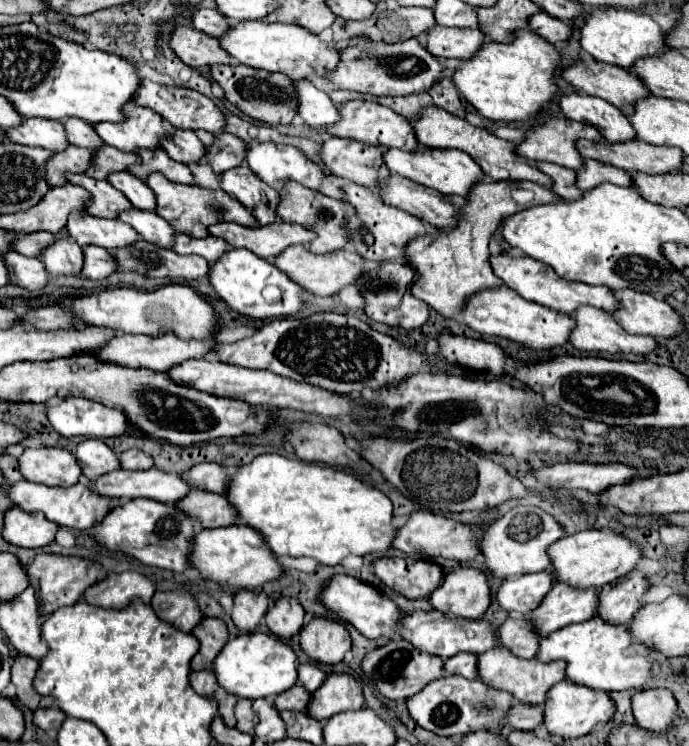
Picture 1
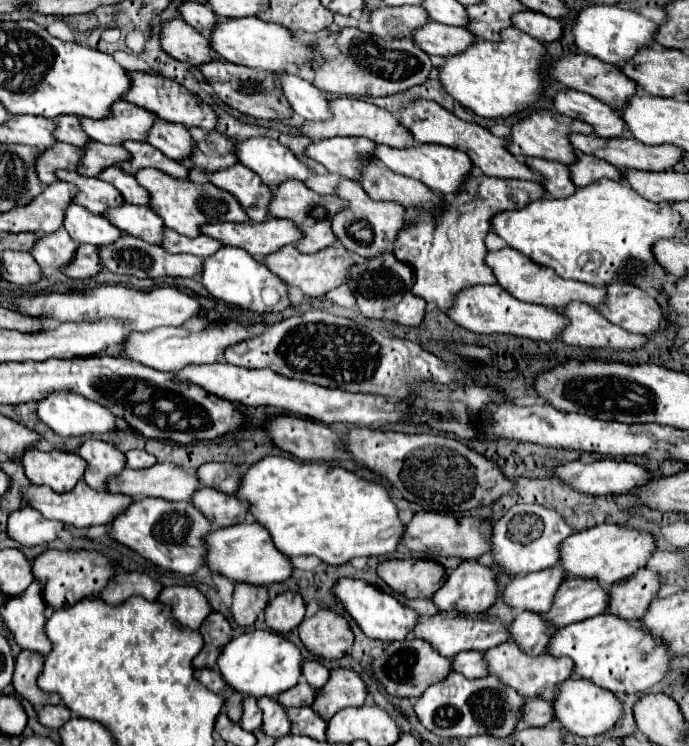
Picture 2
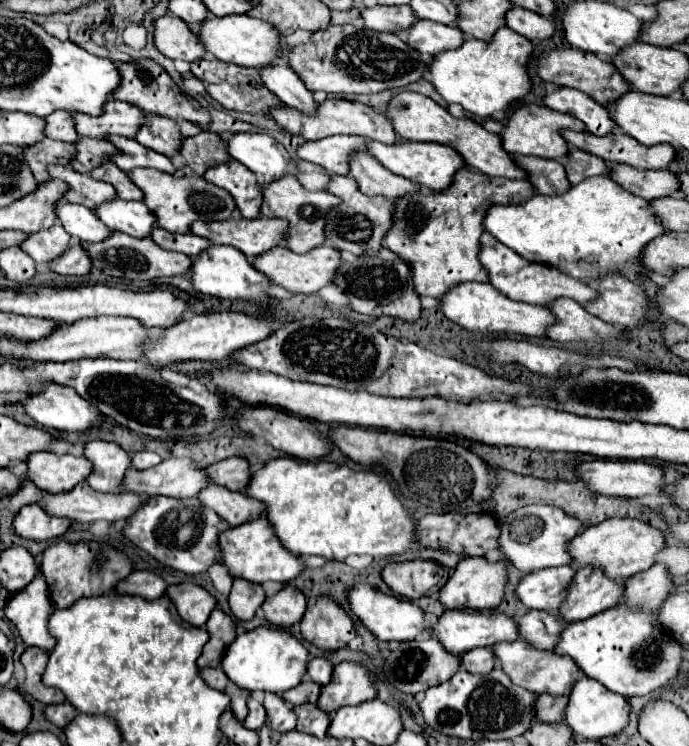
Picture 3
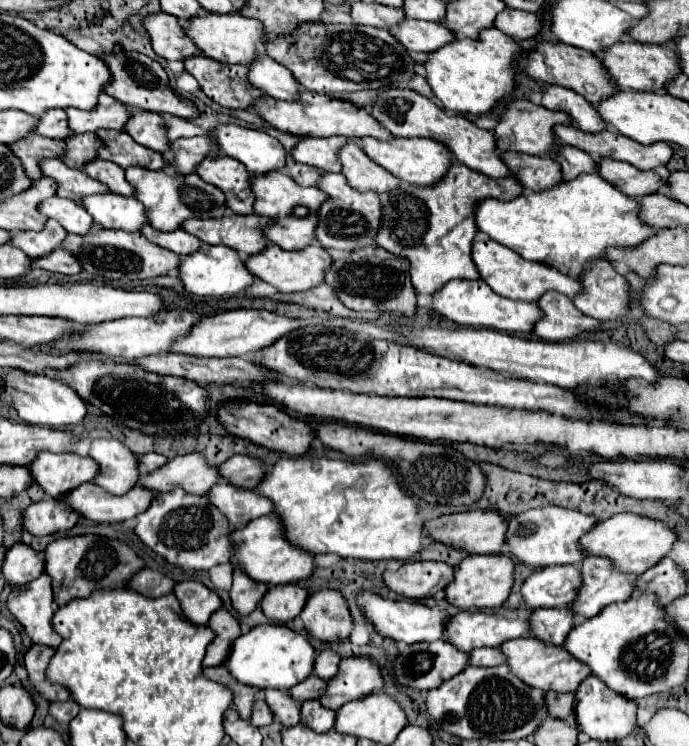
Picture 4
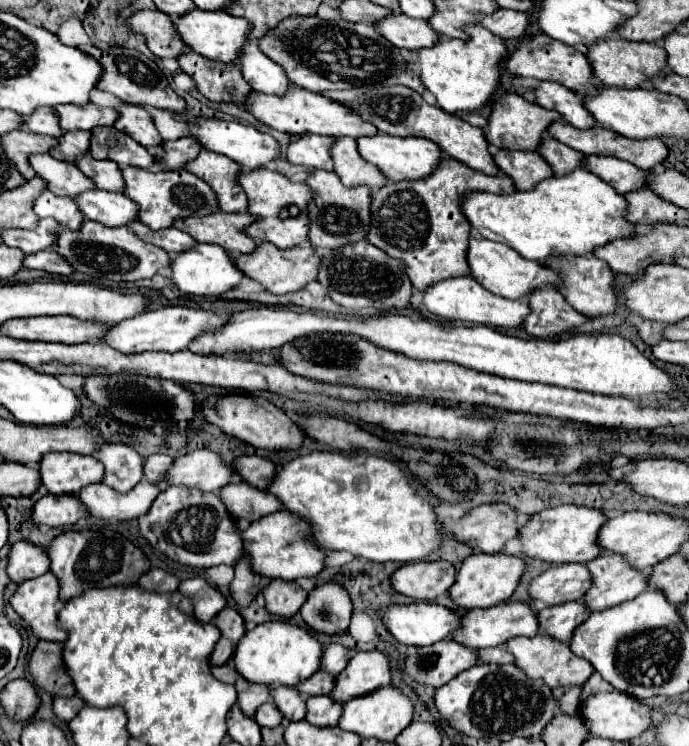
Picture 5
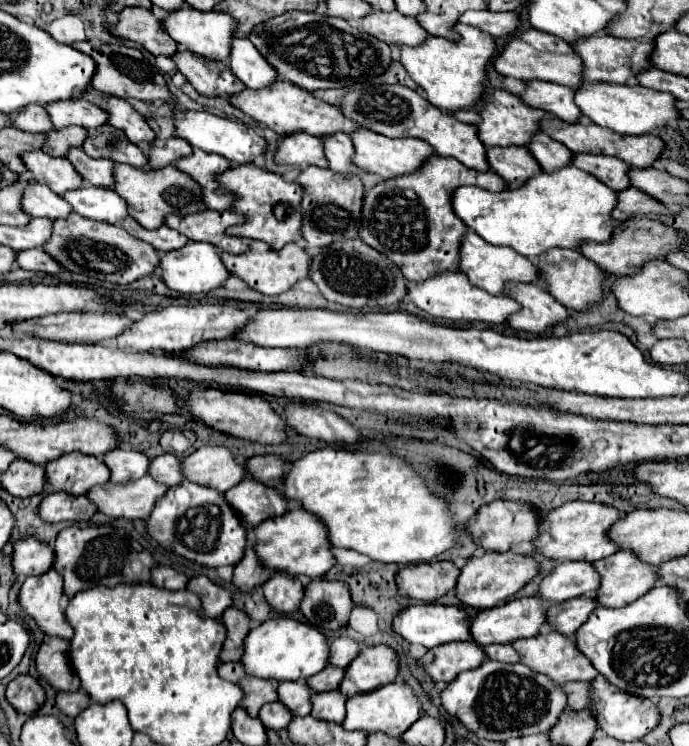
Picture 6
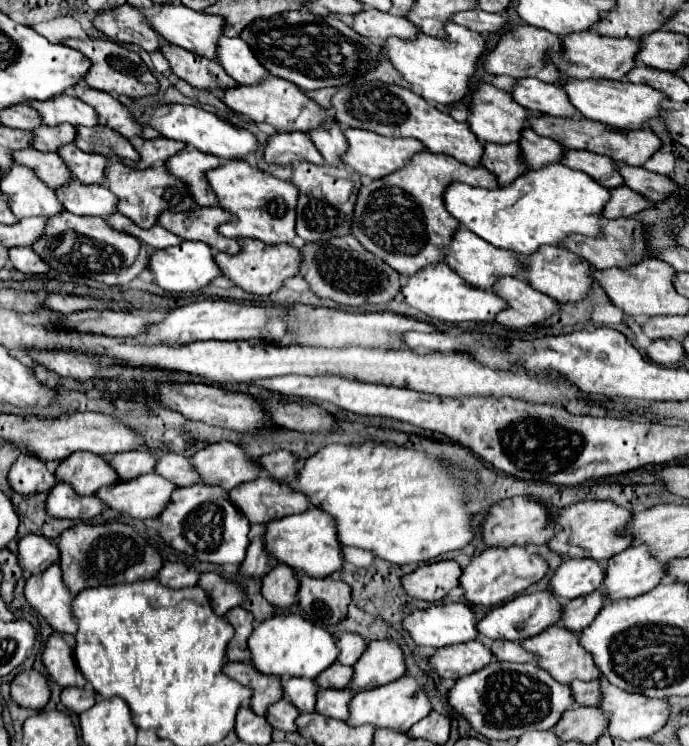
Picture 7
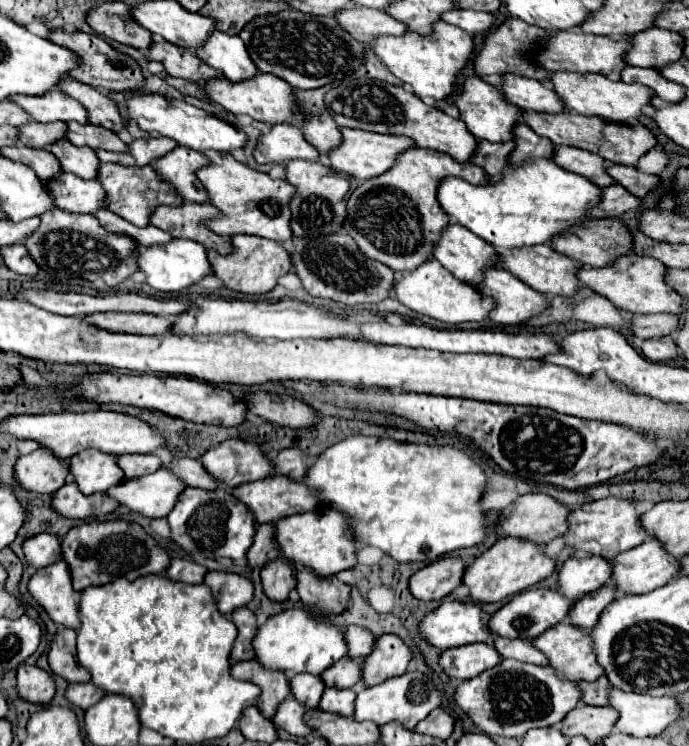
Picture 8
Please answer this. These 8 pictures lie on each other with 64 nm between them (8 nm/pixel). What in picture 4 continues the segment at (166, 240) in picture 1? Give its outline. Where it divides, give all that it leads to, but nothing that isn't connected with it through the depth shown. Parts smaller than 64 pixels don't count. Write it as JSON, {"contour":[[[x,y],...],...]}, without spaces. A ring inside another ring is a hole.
{"contour":[[[112,192],[82,198],[82,206],[104,228],[138,232],[146,224],[144,206],[134,196],[118,196]]]}

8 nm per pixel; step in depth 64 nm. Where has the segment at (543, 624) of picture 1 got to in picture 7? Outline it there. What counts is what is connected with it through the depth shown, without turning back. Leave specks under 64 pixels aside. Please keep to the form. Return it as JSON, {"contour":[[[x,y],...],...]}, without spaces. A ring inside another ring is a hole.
{"contour":[[[636,544],[626,548],[624,552],[612,556],[606,562],[606,578],[604,578],[604,592],[608,592],[608,600],[622,600],[622,598],[634,598],[640,594],[650,592],[656,588],[662,578],[666,576],[666,564],[656,560],[646,544]]]}

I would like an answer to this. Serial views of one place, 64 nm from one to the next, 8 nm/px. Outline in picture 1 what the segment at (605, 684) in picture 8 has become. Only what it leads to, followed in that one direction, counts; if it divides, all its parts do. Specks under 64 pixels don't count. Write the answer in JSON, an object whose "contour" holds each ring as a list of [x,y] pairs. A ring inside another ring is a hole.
{"contour":[[[516,704],[508,716],[510,728],[534,730],[544,722],[544,708],[532,704]]]}

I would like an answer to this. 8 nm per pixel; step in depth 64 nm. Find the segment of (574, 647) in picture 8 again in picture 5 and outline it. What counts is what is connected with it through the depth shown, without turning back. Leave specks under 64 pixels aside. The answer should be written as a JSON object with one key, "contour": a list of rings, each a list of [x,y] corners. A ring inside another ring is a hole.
{"contour":[[[536,634],[534,638],[508,640],[506,646],[508,646],[508,652],[512,652],[516,656],[516,666],[524,668],[524,672],[528,676],[532,676],[534,680],[542,678],[546,684],[550,684],[550,688],[570,686],[570,684],[582,686],[584,680],[588,680],[594,674],[594,668],[588,660],[576,656],[566,642],[554,640],[552,636],[546,636],[546,634]]]}

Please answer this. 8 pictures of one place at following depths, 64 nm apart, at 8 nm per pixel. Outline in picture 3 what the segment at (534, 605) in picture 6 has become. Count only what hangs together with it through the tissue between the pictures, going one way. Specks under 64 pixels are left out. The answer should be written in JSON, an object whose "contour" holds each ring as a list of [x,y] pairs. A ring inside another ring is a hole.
{"contour":[[[446,610],[434,626],[434,636],[440,640],[440,644],[444,644],[444,648],[448,648],[448,652],[464,654],[478,646],[492,648],[504,640],[518,640],[518,624],[512,616],[506,616],[498,610]]]}

